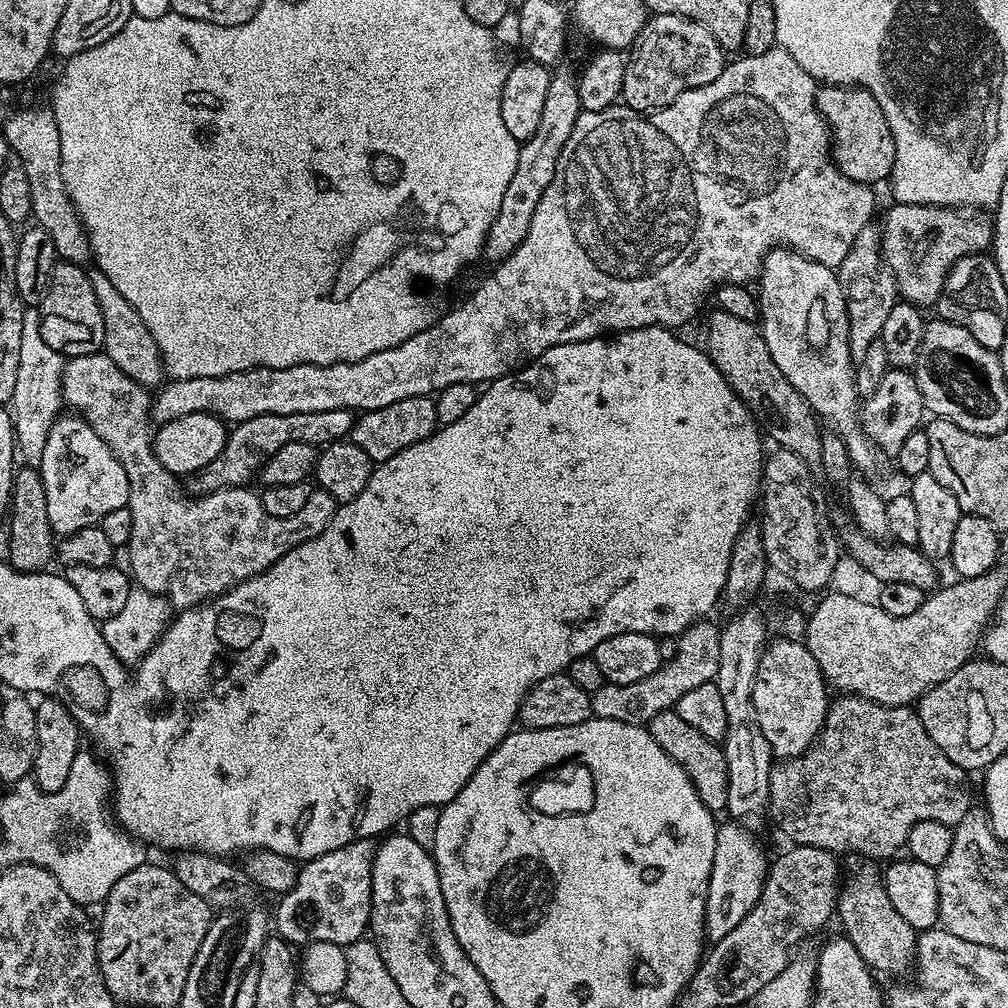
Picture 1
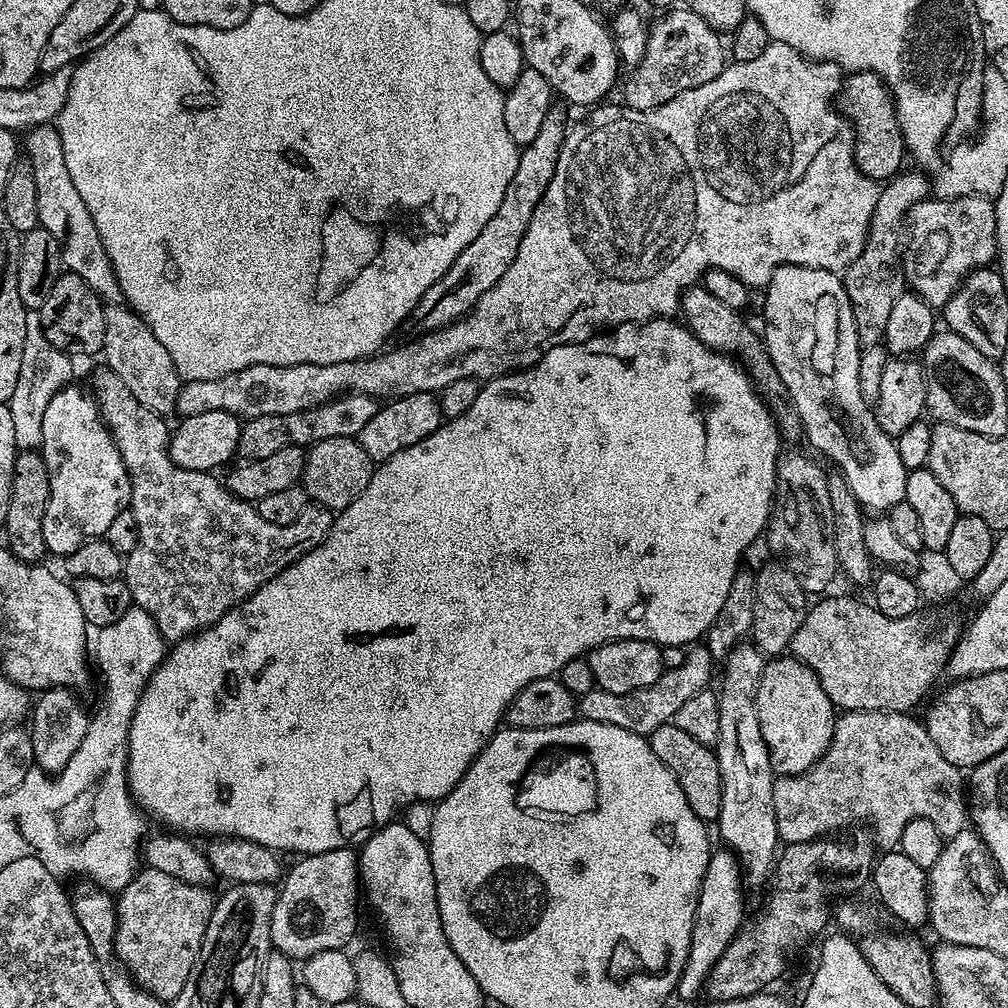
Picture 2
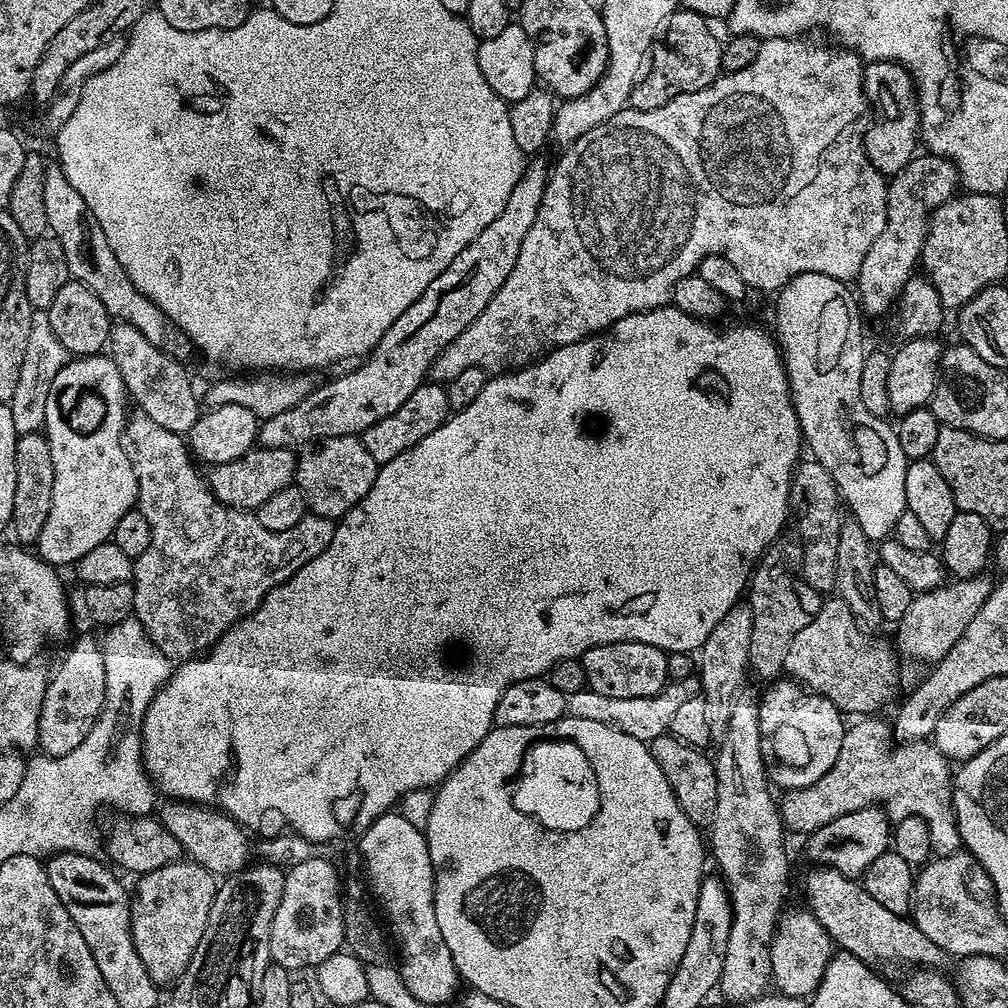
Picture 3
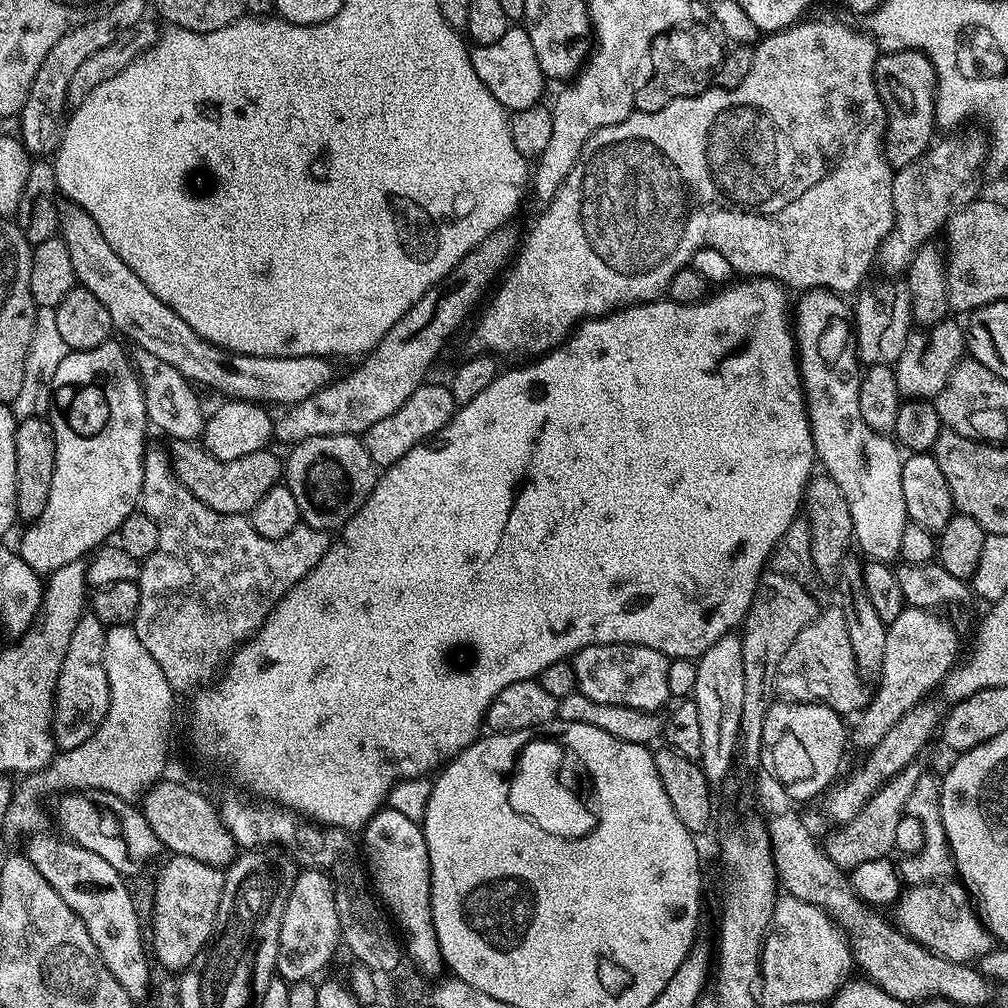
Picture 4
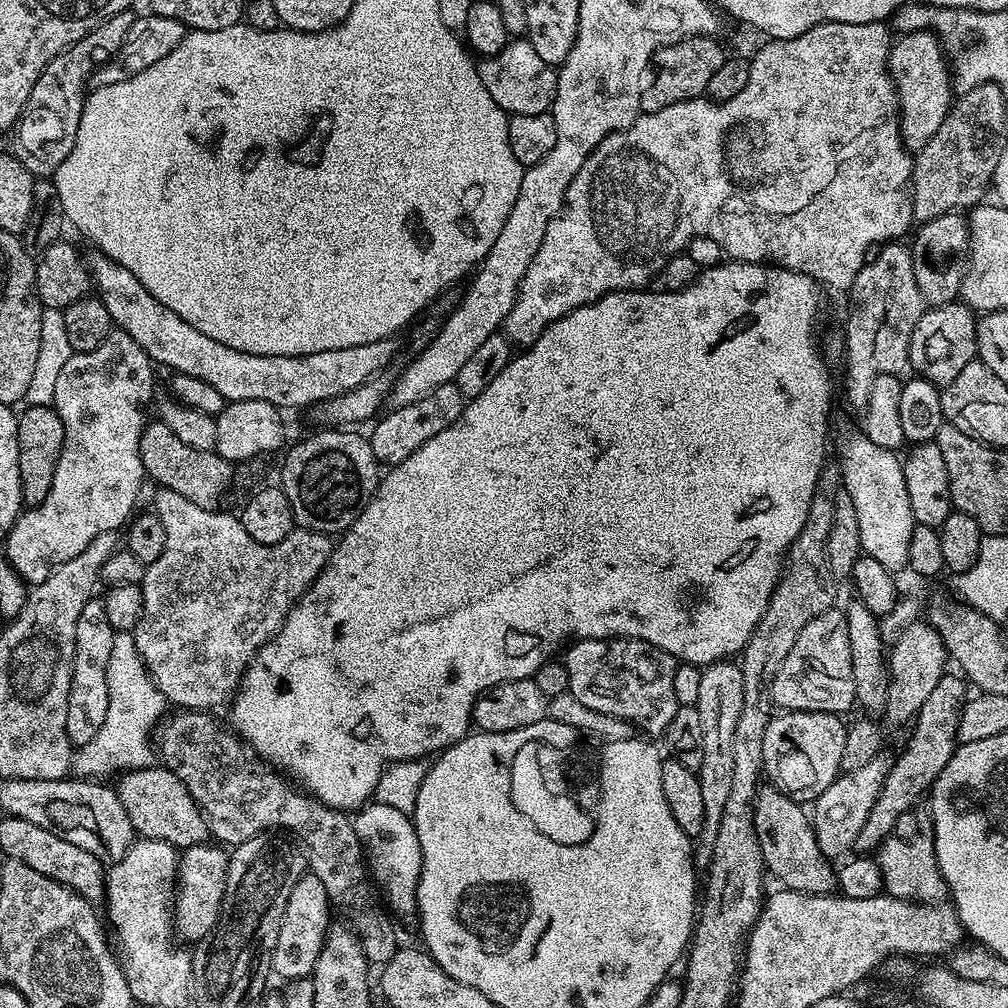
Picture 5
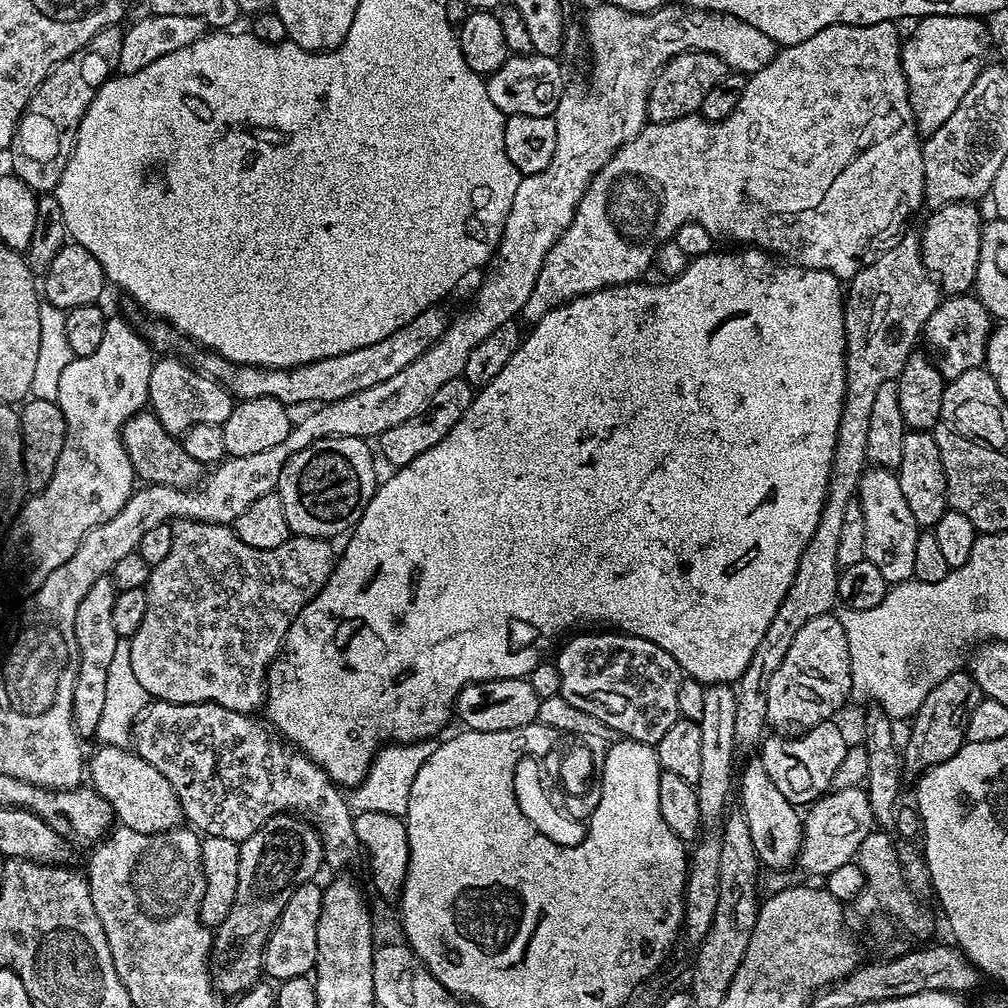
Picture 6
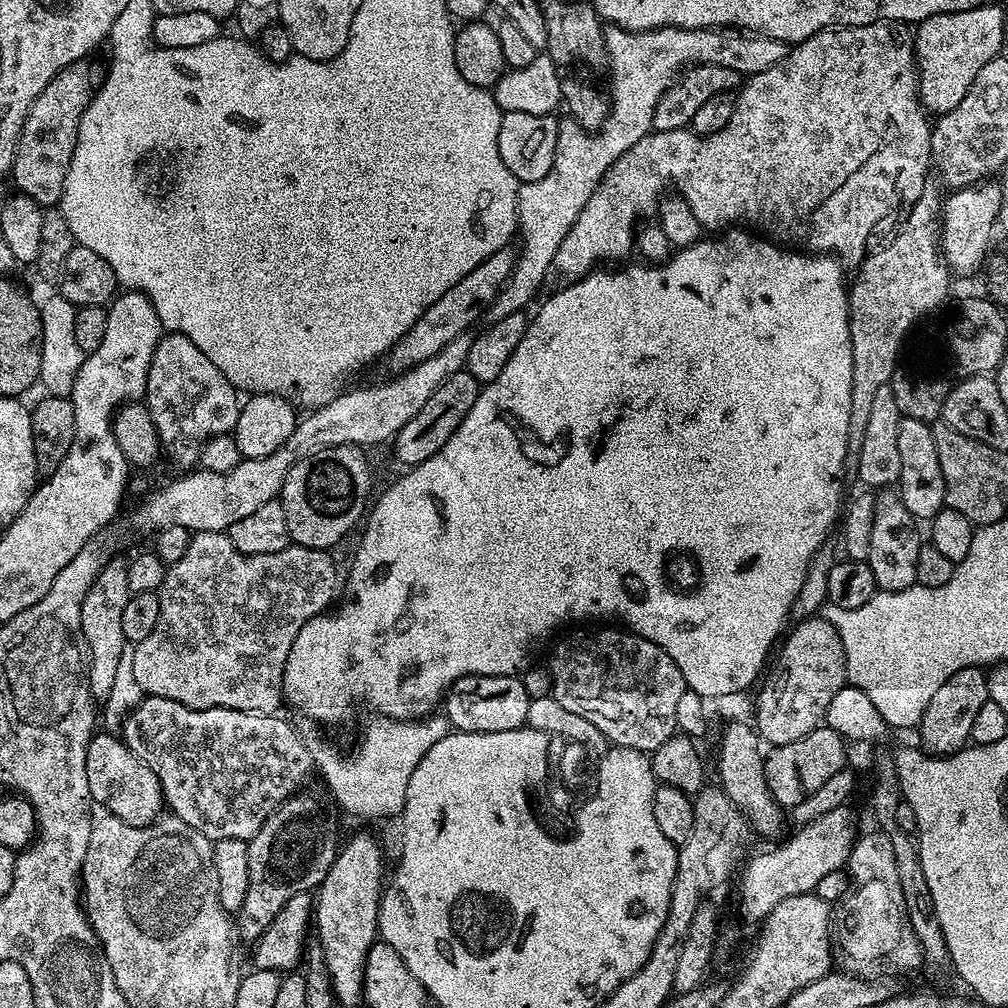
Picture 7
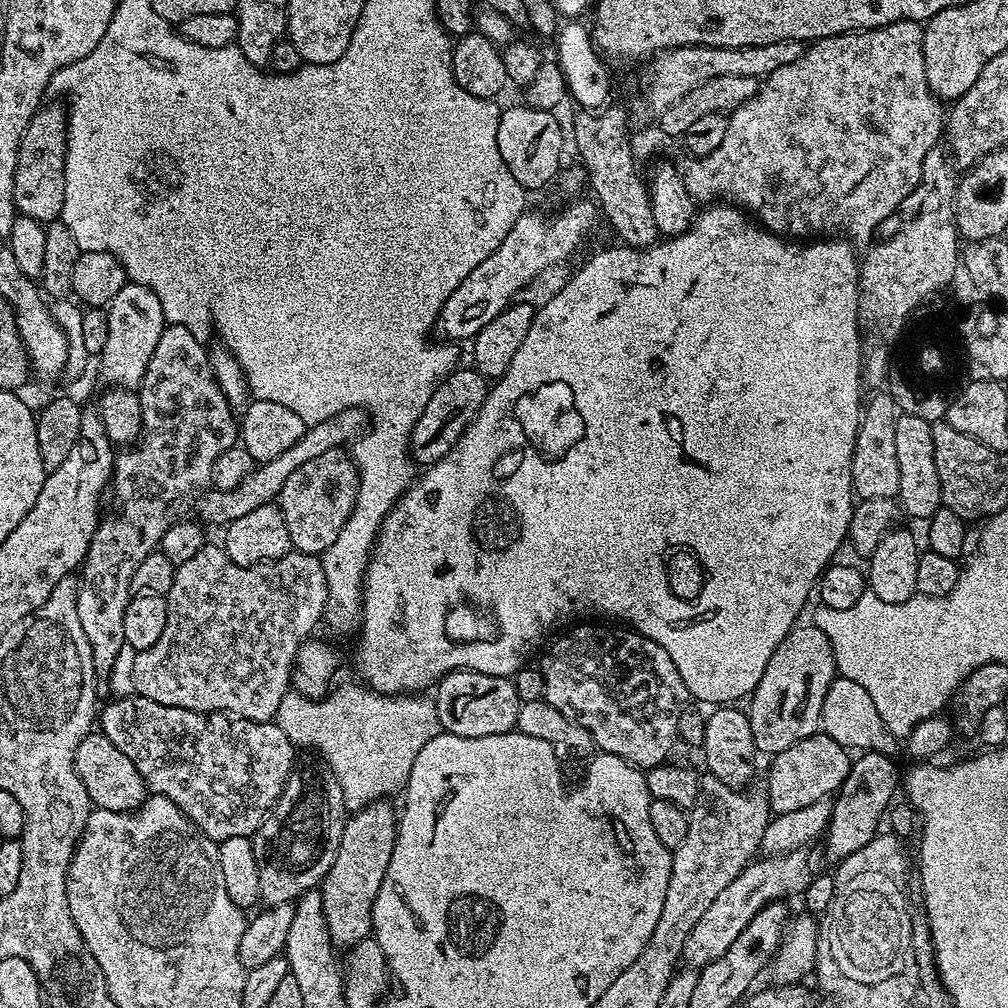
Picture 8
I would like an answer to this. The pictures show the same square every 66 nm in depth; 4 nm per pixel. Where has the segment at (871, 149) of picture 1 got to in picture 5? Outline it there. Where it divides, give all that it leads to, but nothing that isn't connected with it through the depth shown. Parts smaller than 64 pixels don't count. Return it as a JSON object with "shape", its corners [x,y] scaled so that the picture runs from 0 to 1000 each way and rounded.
{"shape":[[[924,30],[896,33],[881,55],[881,72],[893,102],[893,136],[902,152],[911,152],[931,133],[931,125],[935,125],[946,102],[942,64],[929,33]]]}

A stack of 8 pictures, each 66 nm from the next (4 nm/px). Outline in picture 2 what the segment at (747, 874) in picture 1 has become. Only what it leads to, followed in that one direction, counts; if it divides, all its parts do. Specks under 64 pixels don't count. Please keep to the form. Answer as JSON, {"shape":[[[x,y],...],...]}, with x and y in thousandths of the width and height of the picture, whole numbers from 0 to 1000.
{"shape":[[[720,841],[707,844],[702,853],[700,867],[696,873],[696,883],[693,884],[692,902],[689,904],[688,921],[686,924],[685,946],[682,947],[681,958],[674,968],[672,989],[685,992],[690,989],[701,977],[704,962],[719,945],[731,926],[735,924],[738,915],[738,880],[737,866],[729,848]]]}

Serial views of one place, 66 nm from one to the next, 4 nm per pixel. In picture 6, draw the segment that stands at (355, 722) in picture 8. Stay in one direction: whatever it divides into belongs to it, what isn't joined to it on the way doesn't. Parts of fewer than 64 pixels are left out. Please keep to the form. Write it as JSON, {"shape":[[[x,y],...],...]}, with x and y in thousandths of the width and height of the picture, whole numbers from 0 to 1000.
{"shape":[[[427,733],[412,736],[389,736],[378,741],[369,754],[361,775],[352,779],[344,787],[345,801],[349,803],[350,807],[370,806],[398,812],[404,811],[407,780],[411,780],[411,772],[415,772],[415,764],[419,764],[419,756],[423,756],[423,752],[427,752],[427,748],[431,748],[433,740],[434,735]]]}

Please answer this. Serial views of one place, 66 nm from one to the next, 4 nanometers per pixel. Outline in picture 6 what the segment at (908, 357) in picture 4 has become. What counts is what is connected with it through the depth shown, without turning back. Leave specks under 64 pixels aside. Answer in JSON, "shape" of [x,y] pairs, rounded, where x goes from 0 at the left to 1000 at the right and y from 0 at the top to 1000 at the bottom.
{"shape":[[[967,293],[940,294],[934,297],[927,312],[923,312],[923,315],[918,319],[915,341],[921,344],[920,352],[938,378],[942,378],[950,375],[950,371],[958,371],[958,367],[966,367],[975,362],[976,344],[985,324],[986,315]]]}

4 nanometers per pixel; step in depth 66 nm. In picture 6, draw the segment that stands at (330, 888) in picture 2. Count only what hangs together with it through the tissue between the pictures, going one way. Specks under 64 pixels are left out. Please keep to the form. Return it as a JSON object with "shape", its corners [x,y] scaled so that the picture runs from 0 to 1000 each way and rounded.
{"shape":[[[313,875],[296,879],[292,887],[288,887],[288,895],[280,903],[276,915],[270,918],[270,926],[262,939],[263,969],[271,973],[287,972],[307,967],[313,961],[315,946],[315,911],[319,911],[319,891],[321,881]]]}

